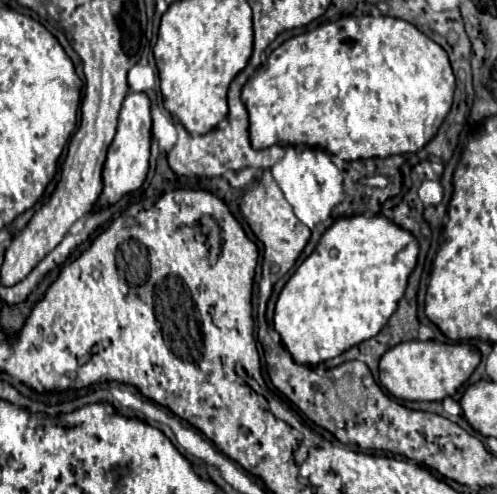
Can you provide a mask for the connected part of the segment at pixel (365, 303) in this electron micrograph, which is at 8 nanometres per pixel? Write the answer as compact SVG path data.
M356 214L338 218L322 234L314 252L296 268L296 272L284 284L274 308L274 328L280 334L286 350L292 354L294 362L316 366L376 336L396 310L400 298L404 296L408 276L416 266L418 252L418 238L412 232L396 226L386 216Z

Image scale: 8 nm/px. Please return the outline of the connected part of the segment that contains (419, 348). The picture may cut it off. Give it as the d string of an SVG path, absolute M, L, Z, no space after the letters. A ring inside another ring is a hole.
M410 340L396 344L380 358L380 382L400 400L444 400L452 396L480 364L480 352L472 344L442 344Z

